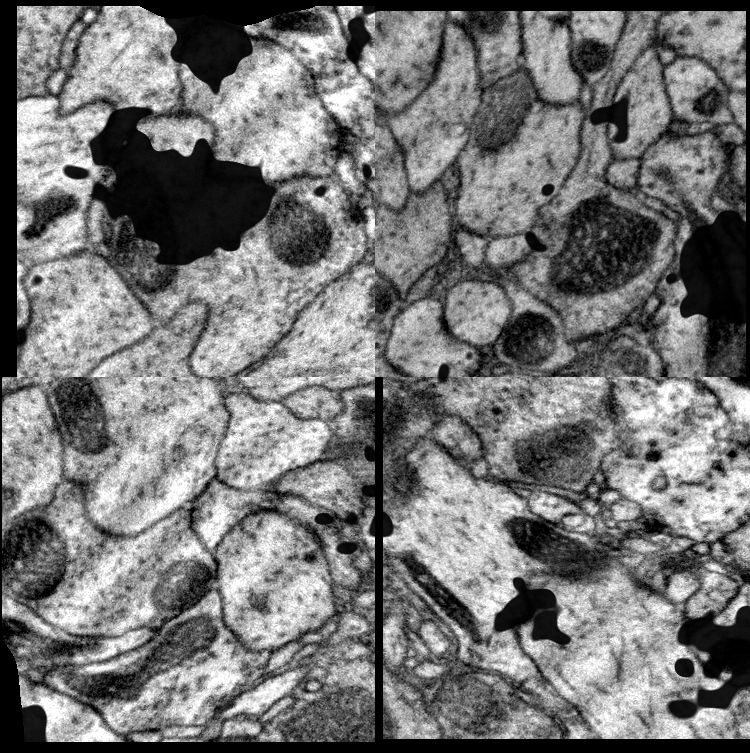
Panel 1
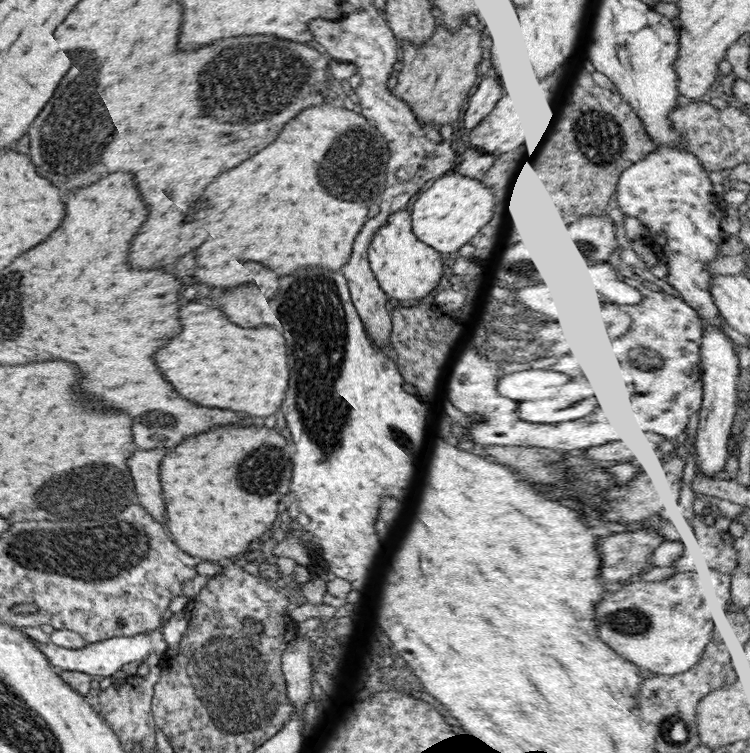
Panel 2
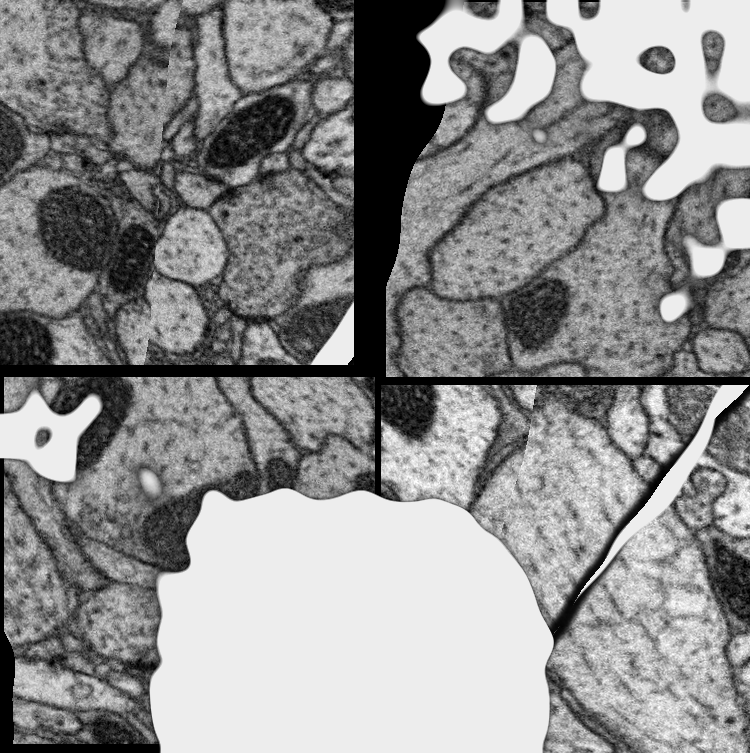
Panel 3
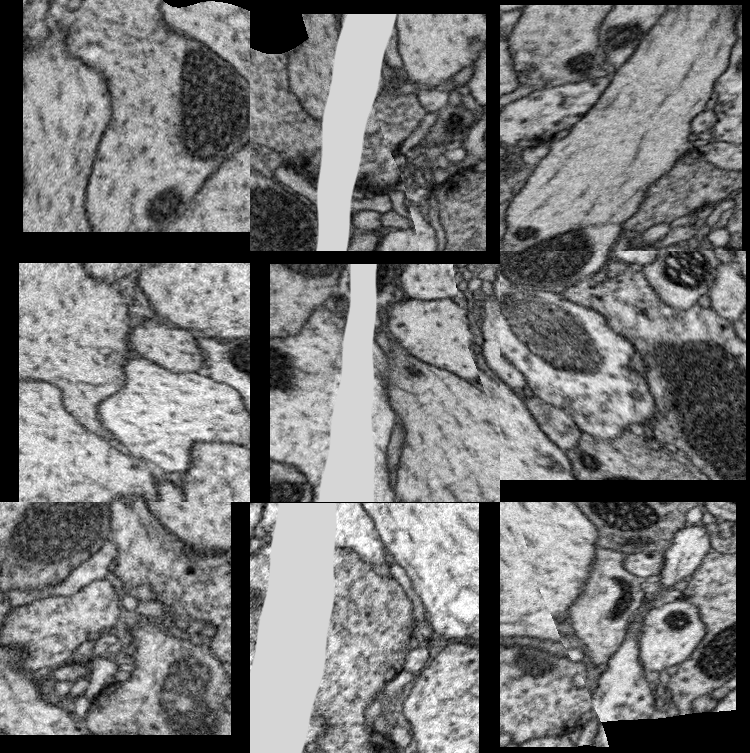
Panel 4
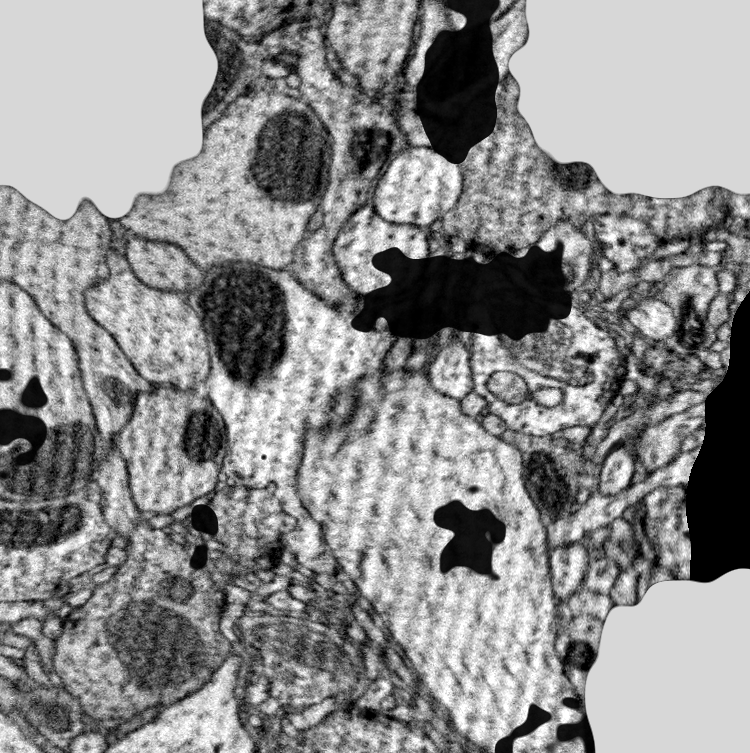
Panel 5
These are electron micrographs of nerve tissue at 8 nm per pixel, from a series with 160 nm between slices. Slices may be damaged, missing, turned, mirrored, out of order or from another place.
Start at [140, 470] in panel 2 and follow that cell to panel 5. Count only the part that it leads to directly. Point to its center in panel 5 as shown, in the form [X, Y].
[141, 640]

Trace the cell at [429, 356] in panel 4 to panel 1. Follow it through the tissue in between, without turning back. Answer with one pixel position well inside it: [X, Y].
[417, 343]

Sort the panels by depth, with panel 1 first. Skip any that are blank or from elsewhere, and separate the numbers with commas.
1, 2, 5, 3, 4

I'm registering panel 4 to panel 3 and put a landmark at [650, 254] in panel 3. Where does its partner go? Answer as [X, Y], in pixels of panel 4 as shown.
[68, 270]

